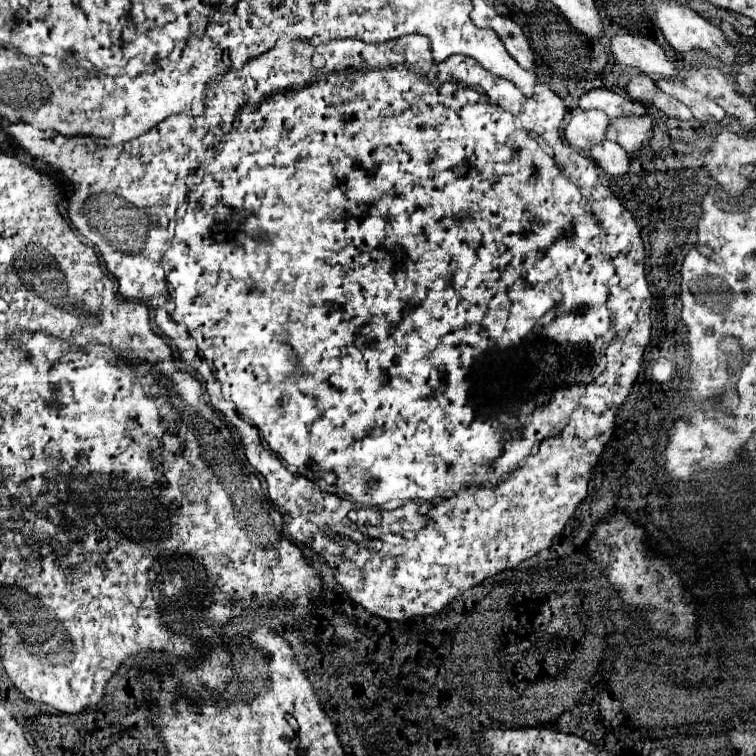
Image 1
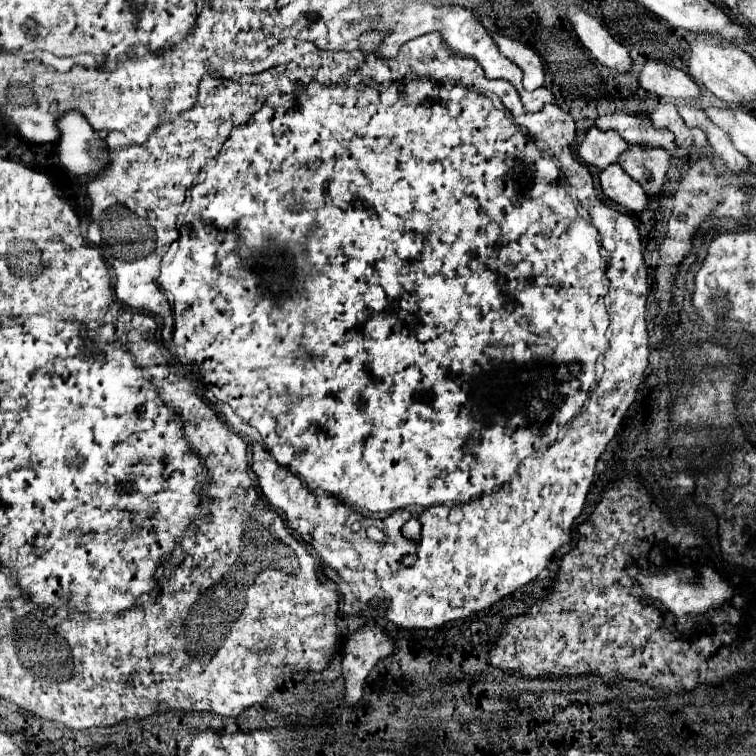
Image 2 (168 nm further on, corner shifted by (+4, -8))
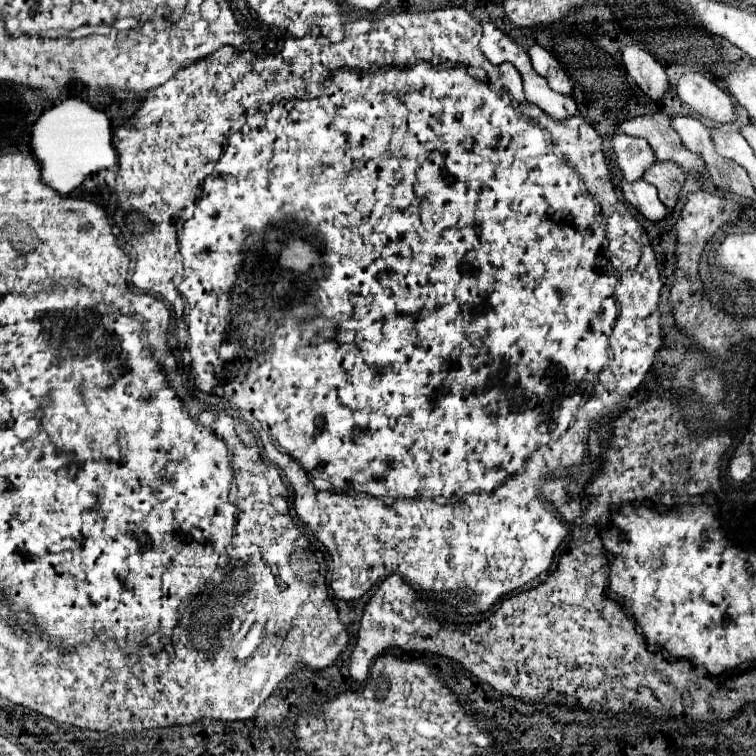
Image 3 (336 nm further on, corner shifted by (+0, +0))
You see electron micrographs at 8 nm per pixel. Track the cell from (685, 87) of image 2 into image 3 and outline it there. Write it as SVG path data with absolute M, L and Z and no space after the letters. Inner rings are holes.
M688 71L680 75L676 83L676 93L696 113L708 115L716 123L730 123L736 119L732 97L722 91L716 81L708 79L702 73Z

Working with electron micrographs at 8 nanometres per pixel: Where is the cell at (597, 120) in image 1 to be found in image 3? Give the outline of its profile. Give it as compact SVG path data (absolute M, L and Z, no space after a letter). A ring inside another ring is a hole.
M614 133L610 135L610 143L614 151L614 161L628 181L640 179L644 169L648 169L648 165L656 161L652 147L644 139Z

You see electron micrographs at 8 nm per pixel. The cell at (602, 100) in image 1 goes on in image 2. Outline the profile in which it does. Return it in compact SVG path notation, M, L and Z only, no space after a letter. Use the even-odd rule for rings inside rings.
M610 113L606 117L596 119L596 127L602 131L616 131L630 145L640 147L664 147L672 157L676 155L674 135L666 129L656 129L648 117L634 117L628 113Z

